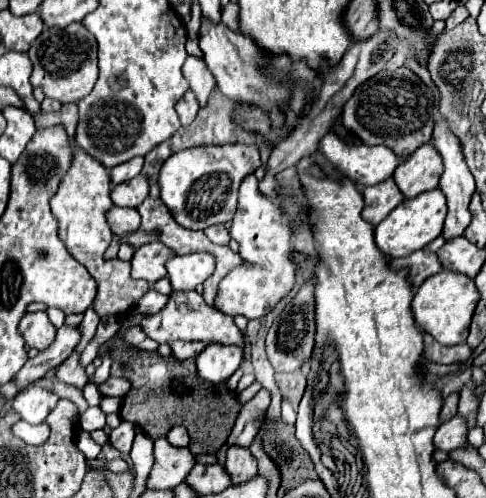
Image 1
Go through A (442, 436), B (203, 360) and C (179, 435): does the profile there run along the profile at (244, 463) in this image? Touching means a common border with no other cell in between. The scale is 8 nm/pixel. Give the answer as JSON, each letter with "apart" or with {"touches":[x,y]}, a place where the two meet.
{"A":"apart","B":"apart","C":"apart"}

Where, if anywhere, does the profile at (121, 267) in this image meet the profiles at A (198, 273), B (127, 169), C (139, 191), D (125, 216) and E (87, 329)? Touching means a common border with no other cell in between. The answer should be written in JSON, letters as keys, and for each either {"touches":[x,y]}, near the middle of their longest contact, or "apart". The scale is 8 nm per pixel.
{"A":"apart","B":{"touches":[110,178]},"C":{"touches":[110,196]},"D":{"touches":[107,222]},"E":{"touches":[95,312]}}

